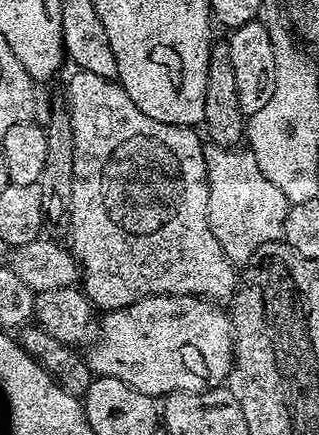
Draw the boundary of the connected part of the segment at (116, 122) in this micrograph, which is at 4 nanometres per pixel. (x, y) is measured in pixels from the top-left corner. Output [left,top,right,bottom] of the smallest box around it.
[64,69,236,312]

